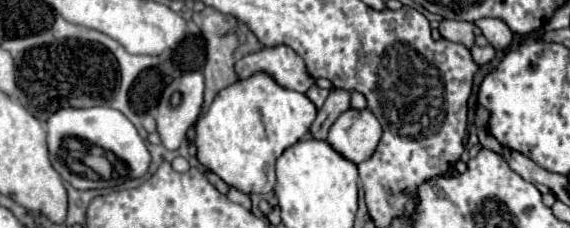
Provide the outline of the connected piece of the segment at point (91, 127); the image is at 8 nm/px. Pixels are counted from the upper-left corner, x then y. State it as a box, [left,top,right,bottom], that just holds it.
[46,106,150,190]

